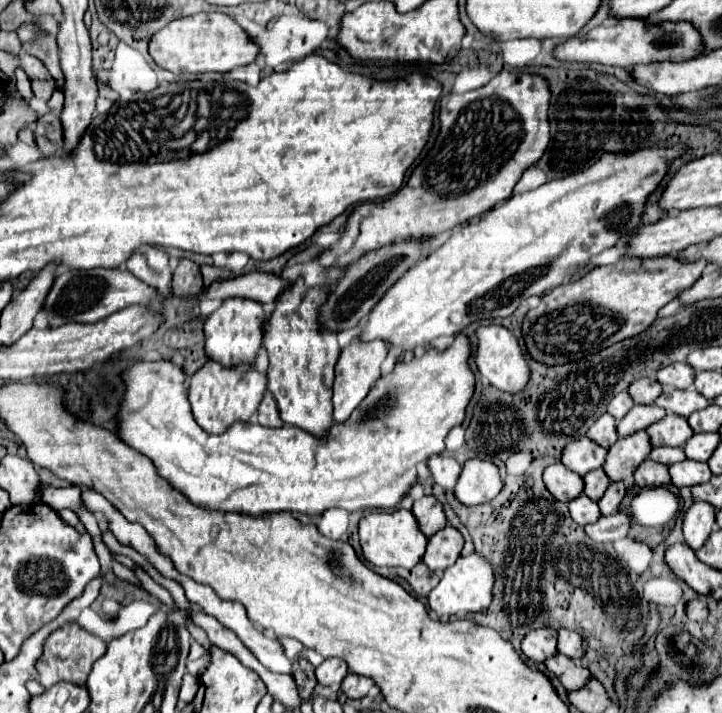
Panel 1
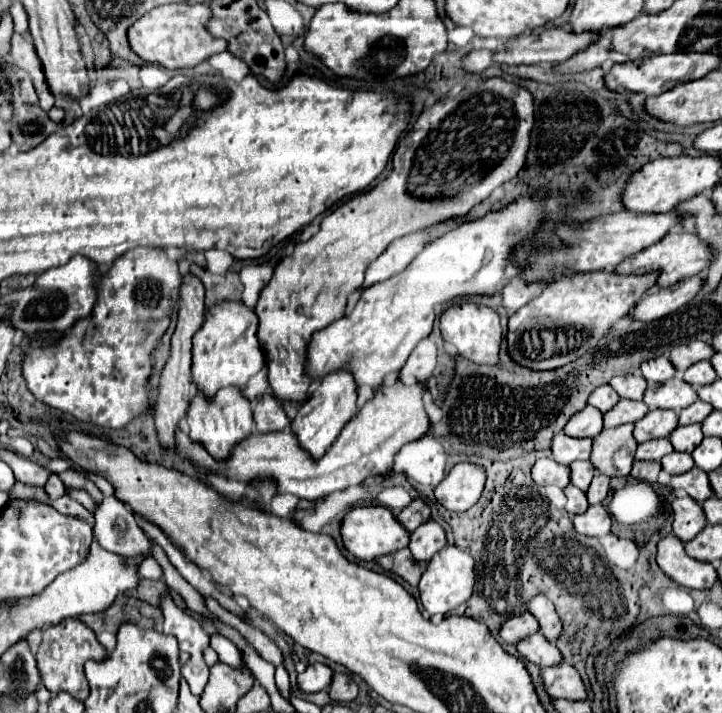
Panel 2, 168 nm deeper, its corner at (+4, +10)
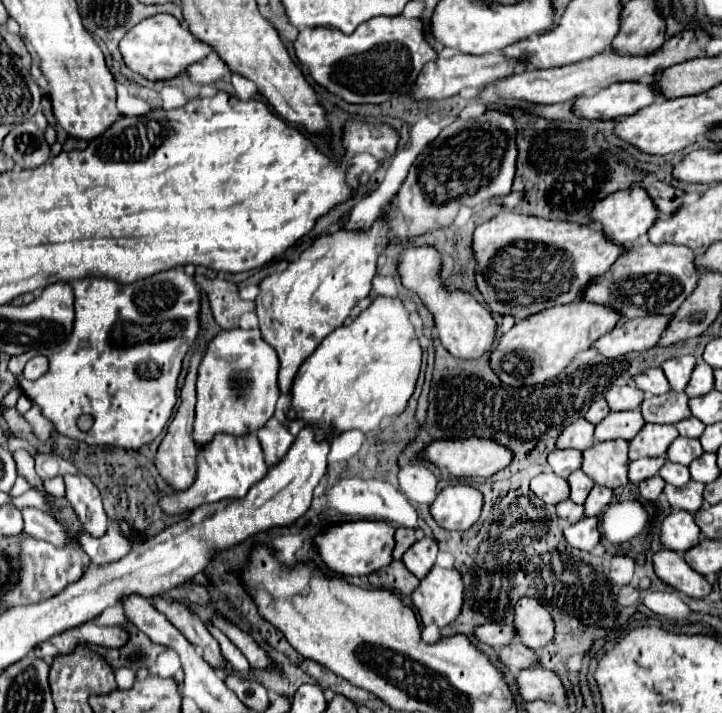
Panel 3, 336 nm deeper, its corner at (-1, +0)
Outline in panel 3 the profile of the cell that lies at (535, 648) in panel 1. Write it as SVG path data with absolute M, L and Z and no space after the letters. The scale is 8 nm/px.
M488 623L488 625L480 625L474 631L476 639L490 645L490 647L506 647L514 641L516 637L516 627L508 625L508 623Z

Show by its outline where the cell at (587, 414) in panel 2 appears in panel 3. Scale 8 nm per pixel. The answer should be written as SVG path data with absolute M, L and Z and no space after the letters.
M578 419L572 425L568 425L560 437L556 447L558 449L578 449L578 451L586 451L594 445L594 425L586 419Z

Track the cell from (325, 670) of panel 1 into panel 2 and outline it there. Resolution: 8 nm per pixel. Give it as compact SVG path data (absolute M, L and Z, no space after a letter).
M313 663L313 665L307 665L303 673L297 675L297 687L303 693L317 693L329 687L331 677L333 677L333 671L327 665Z

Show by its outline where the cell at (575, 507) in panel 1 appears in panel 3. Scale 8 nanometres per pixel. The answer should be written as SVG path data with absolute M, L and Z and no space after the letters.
M570 499L558 503L558 505L556 505L556 511L558 511L558 515L560 515L564 521L568 521L568 523L578 523L578 521L584 517L584 505L578 505L578 503L570 501Z

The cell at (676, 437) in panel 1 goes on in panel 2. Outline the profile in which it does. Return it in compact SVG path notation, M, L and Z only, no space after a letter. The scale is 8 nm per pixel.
M655 409L655 411L649 411L641 421L635 423L633 437L635 437L637 443L667 437L677 425L679 423L677 423L677 413L675 411Z

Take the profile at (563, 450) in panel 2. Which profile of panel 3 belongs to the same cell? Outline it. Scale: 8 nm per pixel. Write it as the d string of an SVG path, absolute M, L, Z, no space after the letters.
M556 449L548 455L548 465L552 471L564 479L568 479L570 473L582 467L582 451L578 449Z

